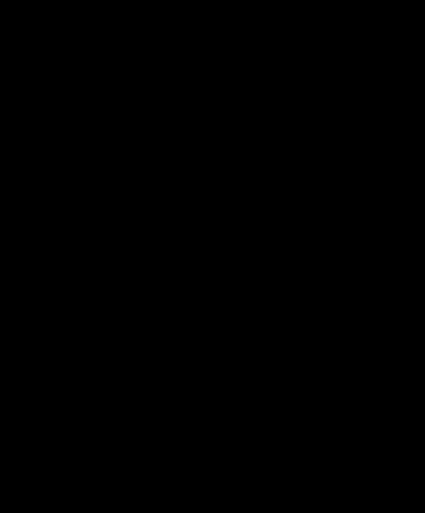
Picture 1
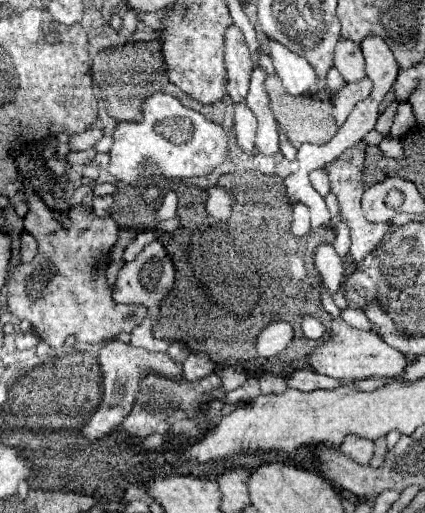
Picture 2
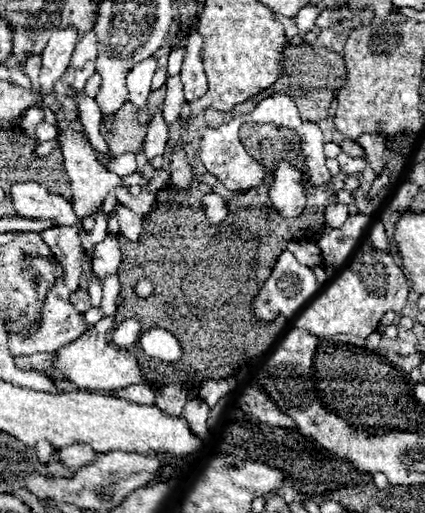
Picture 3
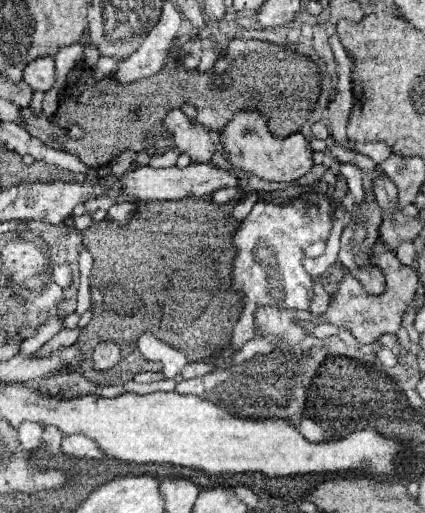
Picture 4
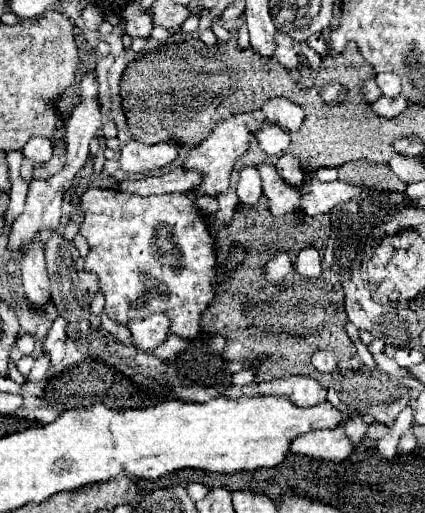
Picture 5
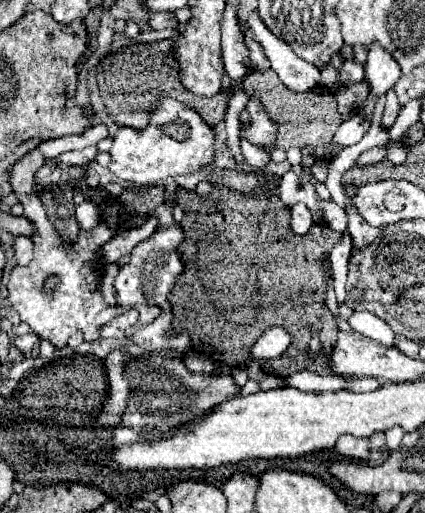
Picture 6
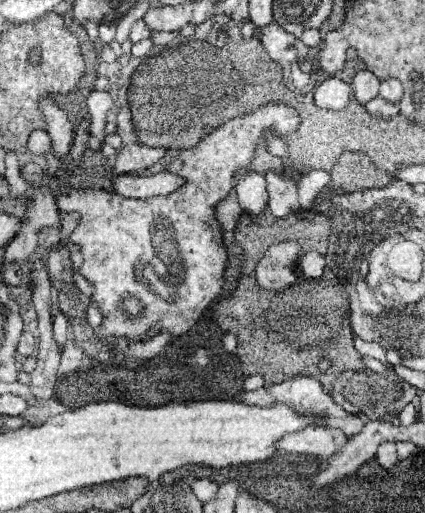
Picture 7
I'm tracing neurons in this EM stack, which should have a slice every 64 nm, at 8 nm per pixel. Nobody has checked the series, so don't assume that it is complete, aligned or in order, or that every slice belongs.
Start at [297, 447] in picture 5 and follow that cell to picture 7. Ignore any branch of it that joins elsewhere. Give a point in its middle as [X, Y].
[315, 439]

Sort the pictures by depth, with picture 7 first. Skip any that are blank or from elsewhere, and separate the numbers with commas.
7, 5, 4, 6, 2, 3

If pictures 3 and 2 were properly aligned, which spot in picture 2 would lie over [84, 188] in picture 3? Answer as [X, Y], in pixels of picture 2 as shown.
[349, 182]

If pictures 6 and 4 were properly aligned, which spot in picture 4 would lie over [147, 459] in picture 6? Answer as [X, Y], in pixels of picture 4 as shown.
[277, 459]

